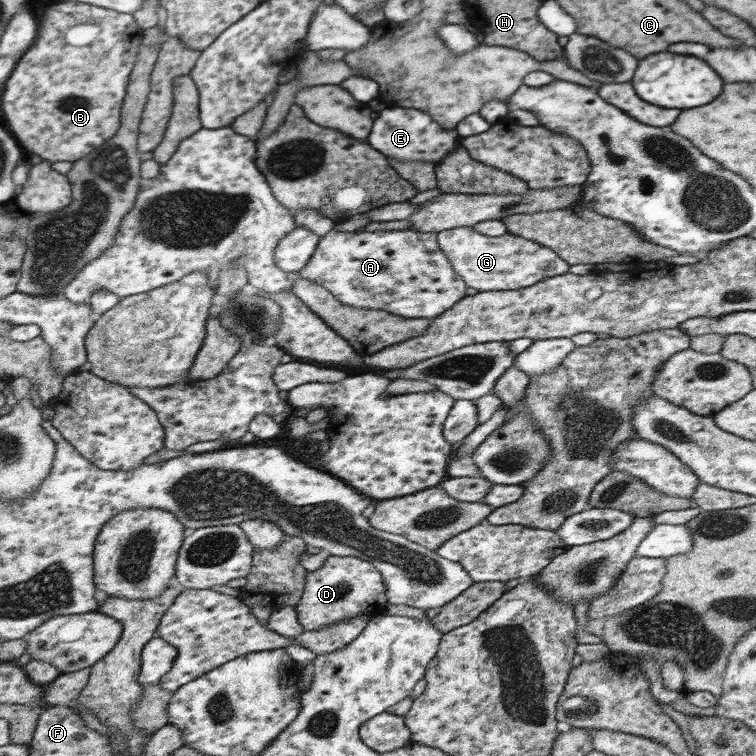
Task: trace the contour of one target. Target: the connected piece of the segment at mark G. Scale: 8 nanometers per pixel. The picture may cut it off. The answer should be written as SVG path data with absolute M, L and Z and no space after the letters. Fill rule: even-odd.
M455 227L436 232L436 241L441 252L444 252L448 258L453 270L457 272L465 284L469 285L469 288L475 288L479 292L525 288L540 280L567 273L567 268L569 268L562 258L555 256L553 250L508 232L503 236L489 237L478 233L473 227Z

